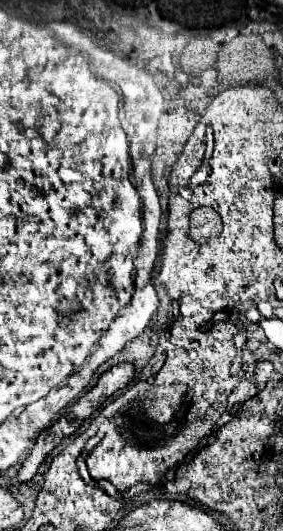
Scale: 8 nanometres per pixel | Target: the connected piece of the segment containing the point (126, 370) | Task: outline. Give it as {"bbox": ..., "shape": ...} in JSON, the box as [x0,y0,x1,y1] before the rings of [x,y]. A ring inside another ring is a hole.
{"bbox":[94,362,134,394],"shape":[[[122,362],[110,368],[108,372],[104,372],[94,388],[102,388],[104,394],[114,394],[116,390],[124,388],[132,378],[134,378],[134,364]]]}

